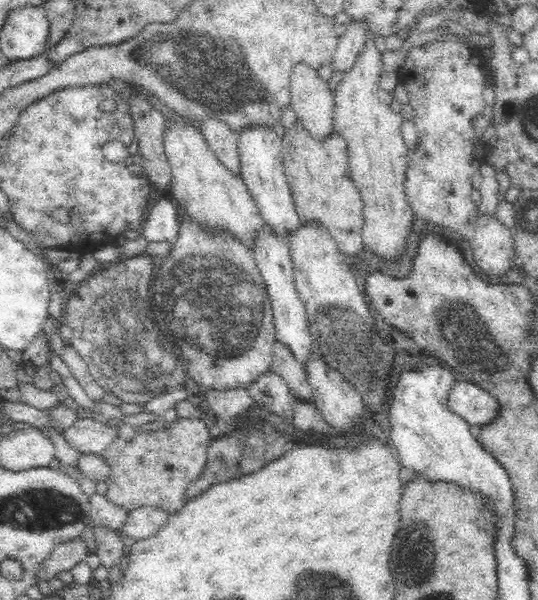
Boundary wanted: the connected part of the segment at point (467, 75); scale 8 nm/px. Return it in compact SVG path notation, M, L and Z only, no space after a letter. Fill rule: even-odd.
M446 22L434 31L434 41L409 47L403 65L397 70L398 83L406 90L416 127L415 147L409 150L406 194L416 219L457 233L469 242L473 259L485 275L503 277L511 271L517 257L512 230L503 227L495 216L479 214L471 198L471 179L479 165L474 154L479 136L471 121L485 108L482 96L486 71L480 60L471 57L473 44L459 33L451 33ZM439 31L443 33L441 39Z

